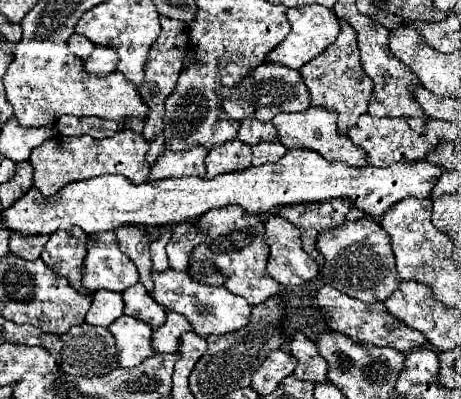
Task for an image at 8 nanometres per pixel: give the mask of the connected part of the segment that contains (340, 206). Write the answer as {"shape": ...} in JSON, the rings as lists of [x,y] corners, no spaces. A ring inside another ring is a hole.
{"shape":[[[324,200],[324,204],[296,204],[296,208],[278,208],[278,214],[300,230],[302,248],[322,266],[322,258],[316,252],[316,236],[326,228],[344,224],[350,208],[350,200]]]}

